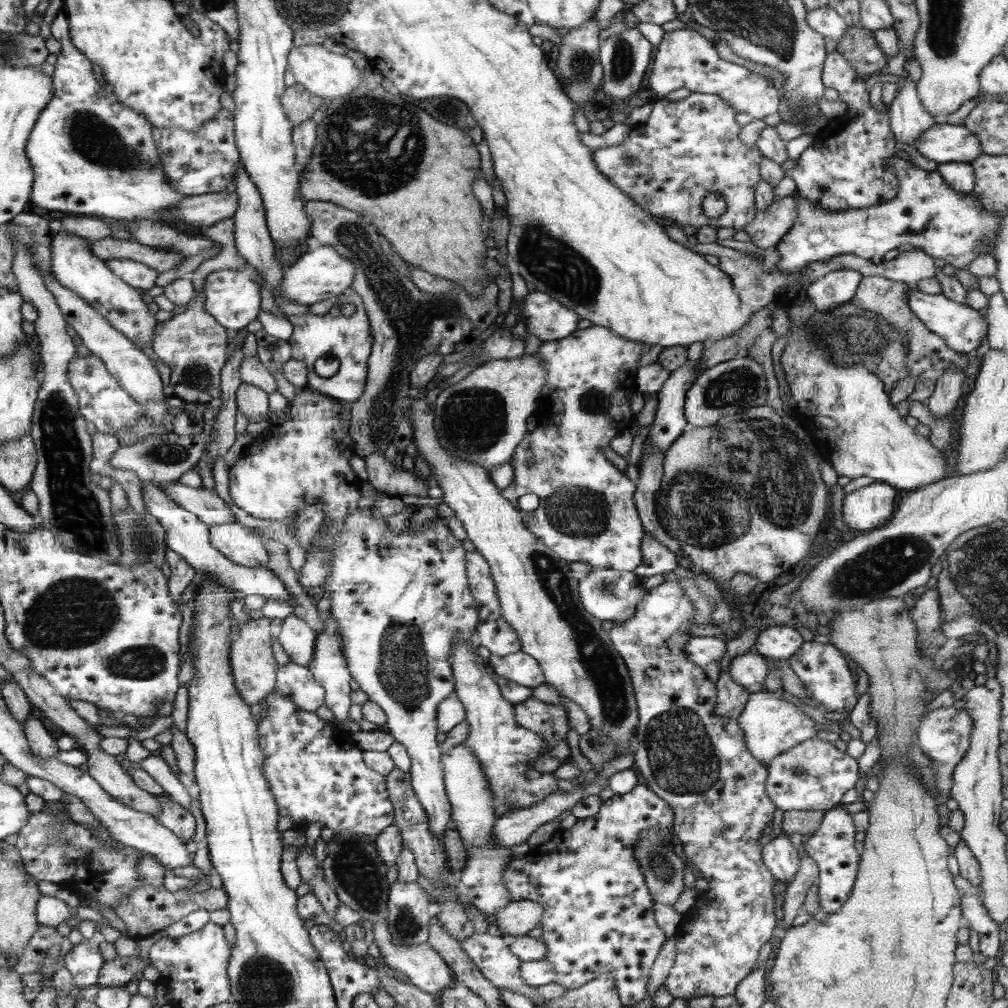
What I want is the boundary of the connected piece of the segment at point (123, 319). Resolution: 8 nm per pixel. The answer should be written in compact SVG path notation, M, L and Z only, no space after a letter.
M62 230L52 236L50 246L51 271L60 284L89 301L114 328L125 333L139 349L140 343L151 342L158 320L150 313L148 304L143 301L140 289L118 277L105 260L94 254L84 237Z

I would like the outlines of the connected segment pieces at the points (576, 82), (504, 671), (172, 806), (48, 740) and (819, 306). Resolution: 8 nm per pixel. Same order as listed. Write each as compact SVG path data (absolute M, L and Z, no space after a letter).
M596 18L590 19L581 27L570 29L568 34L563 36L562 43L560 43L560 52L557 59L558 70L556 72L568 98L573 100L576 105L588 102L594 91L602 83L600 79L604 76L604 73L599 59L601 44L599 31L599 20Z
M512 652L506 656L492 656L489 660L495 673L516 684L536 688L545 682L540 664L525 652Z
M154 795L161 806L161 811L155 816L166 828L176 836L183 838L186 843L194 838L196 820L189 809L184 808L176 801L164 801L160 795Z
M30 713L23 722L23 731L31 751L41 759L55 757L59 751L57 739L46 729L40 718Z
M836 270L810 283L806 298L812 301L817 312L836 310L856 294L863 274L857 270Z

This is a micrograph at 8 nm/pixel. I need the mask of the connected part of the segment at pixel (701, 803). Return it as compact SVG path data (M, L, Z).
M666 581L652 590L647 590L646 594L638 601L635 613L627 621L624 621L623 624L614 626L614 628L608 631L614 648L618 651L622 660L624 660L626 669L631 676L633 693L637 702L637 713L639 714L637 729L638 744L635 746L636 751L633 756L636 768L644 776L644 780L648 784L647 786L670 805L673 812L674 824L672 834L685 862L688 865L694 866L700 872L702 879L707 880L709 883L708 889L700 892L694 907L690 908L690 911L682 916L683 920L679 925L679 930L674 940L674 944L676 944L675 964L672 965L664 984L672 997L686 1000L702 996L714 996L716 998L734 995L738 983L742 982L754 970L754 964L758 960L758 952L773 936L776 926L773 887L777 883L777 880L774 879L770 870L766 869L766 865L764 865L762 860L762 845L758 843L758 840L763 838L764 834L762 831L766 828L766 824L772 821L774 812L779 809L768 796L765 789L765 782L768 776L767 764L761 763L748 750L743 730L739 727L737 719L720 716L715 712L718 694L715 682L703 670L694 665L694 662L690 662L688 655L684 652L686 643L692 637L688 630L692 628L691 616L694 613L695 608L685 595L683 588L677 582Z

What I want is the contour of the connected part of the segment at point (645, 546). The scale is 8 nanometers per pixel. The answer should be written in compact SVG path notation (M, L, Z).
M645 534L641 542L642 562L635 569L634 575L644 578L672 572L678 563L676 553L664 546L656 538Z

